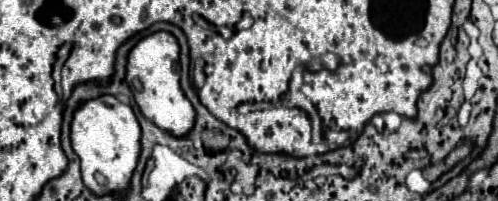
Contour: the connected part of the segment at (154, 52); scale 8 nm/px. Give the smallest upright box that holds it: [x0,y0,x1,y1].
[128,32,196,138]

